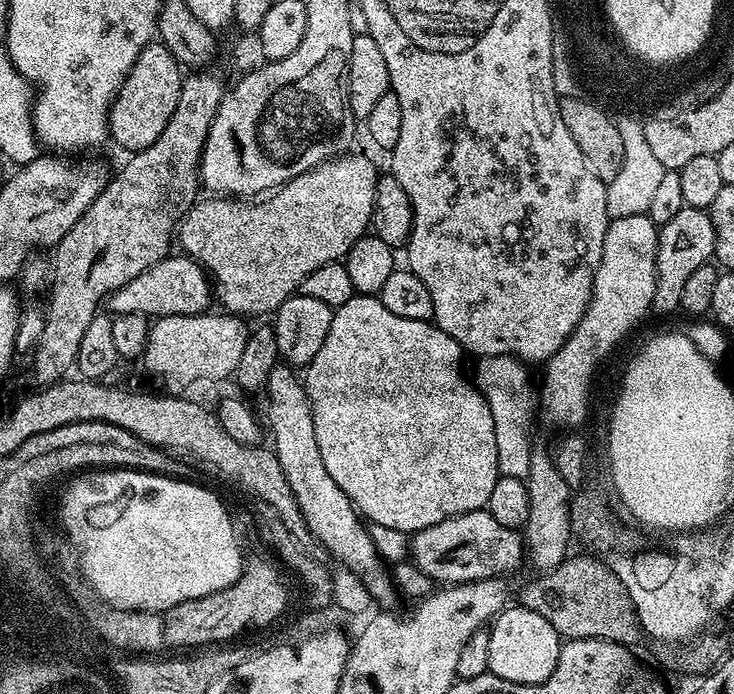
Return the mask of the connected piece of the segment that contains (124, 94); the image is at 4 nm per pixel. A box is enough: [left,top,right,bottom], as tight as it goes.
[108,42,182,153]

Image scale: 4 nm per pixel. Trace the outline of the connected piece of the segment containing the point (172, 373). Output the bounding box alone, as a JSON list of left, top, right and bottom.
[142,312,250,395]

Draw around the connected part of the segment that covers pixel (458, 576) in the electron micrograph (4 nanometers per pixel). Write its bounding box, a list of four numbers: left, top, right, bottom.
[410,510,526,586]

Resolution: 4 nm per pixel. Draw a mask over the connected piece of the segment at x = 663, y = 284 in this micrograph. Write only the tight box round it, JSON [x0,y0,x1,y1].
[652,206,716,312]

